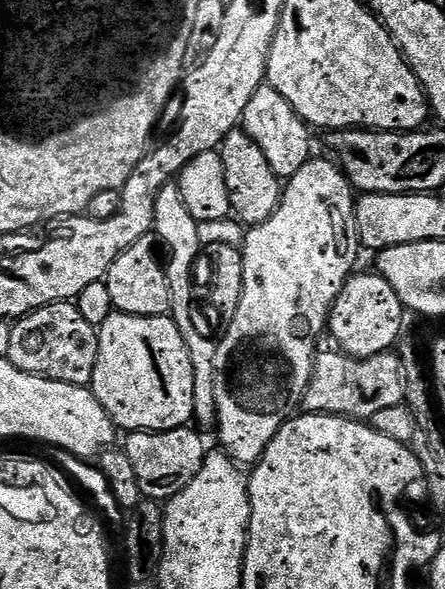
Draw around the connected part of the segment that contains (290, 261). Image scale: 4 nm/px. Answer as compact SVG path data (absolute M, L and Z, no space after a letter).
M312 158L296 175L289 177L285 181L282 190L282 200L278 204L278 209L272 214L272 218L268 218L268 222L251 227L245 233L242 242L240 251L244 262L244 286L242 287L236 314L233 320L229 321L227 327L230 329L227 330L226 337L223 340L219 339L217 341L218 353L214 355L214 367L216 369L214 377L216 378L218 406L216 429L218 428L218 436L222 439L220 448L239 466L257 464L258 459L264 454L264 450L272 442L272 438L276 438L280 426L284 426L287 420L302 408L302 400L306 397L308 382L312 378L312 370L314 369L314 354L320 347L318 339L321 338L322 332L324 336L327 331L330 323L330 311L340 294L340 290L355 271L354 263L358 260L358 252L360 253L358 222L356 220L356 189L349 178L346 177L345 171L333 159L330 160Z

